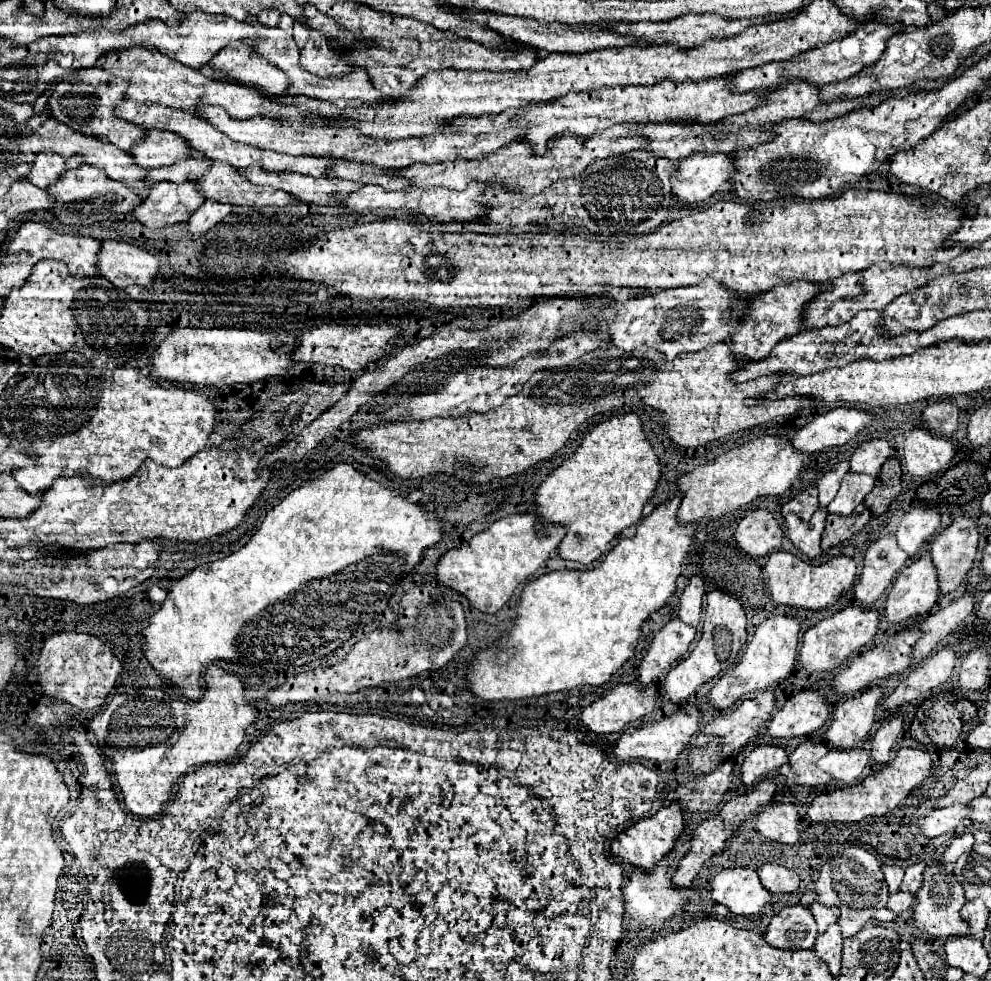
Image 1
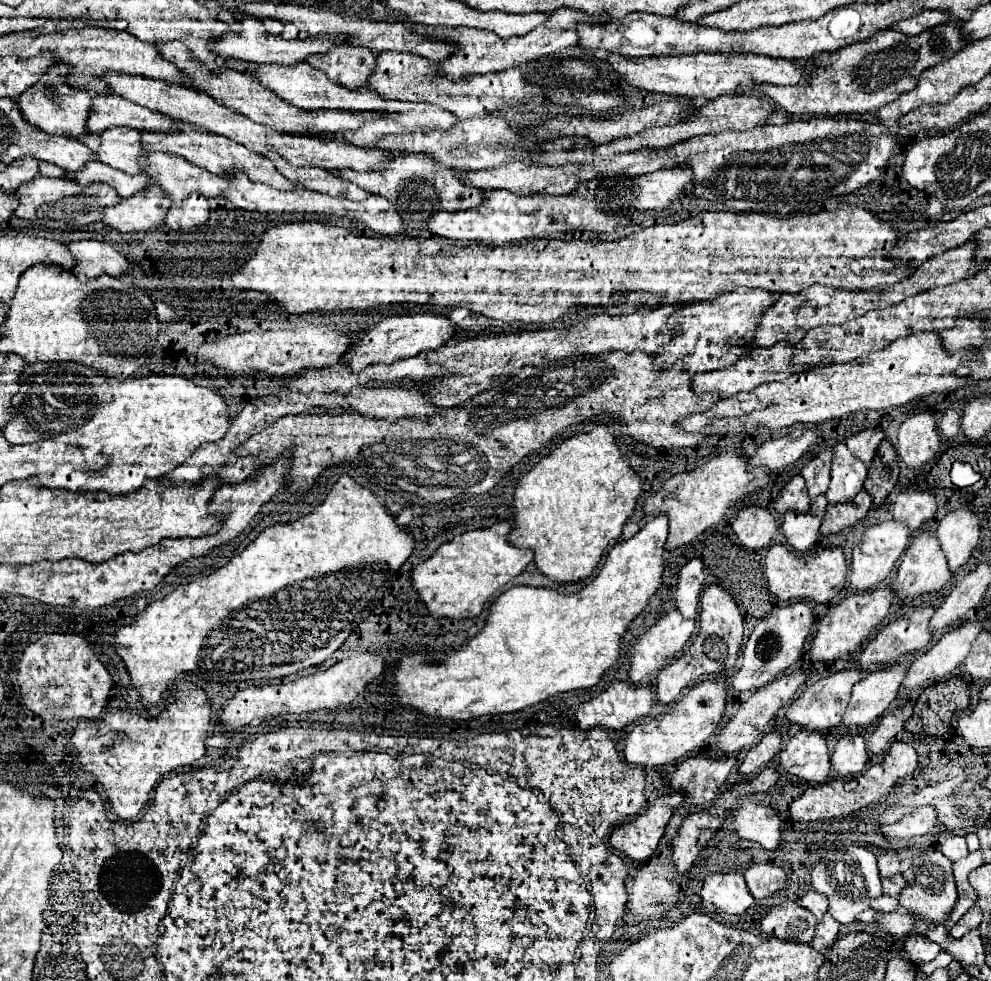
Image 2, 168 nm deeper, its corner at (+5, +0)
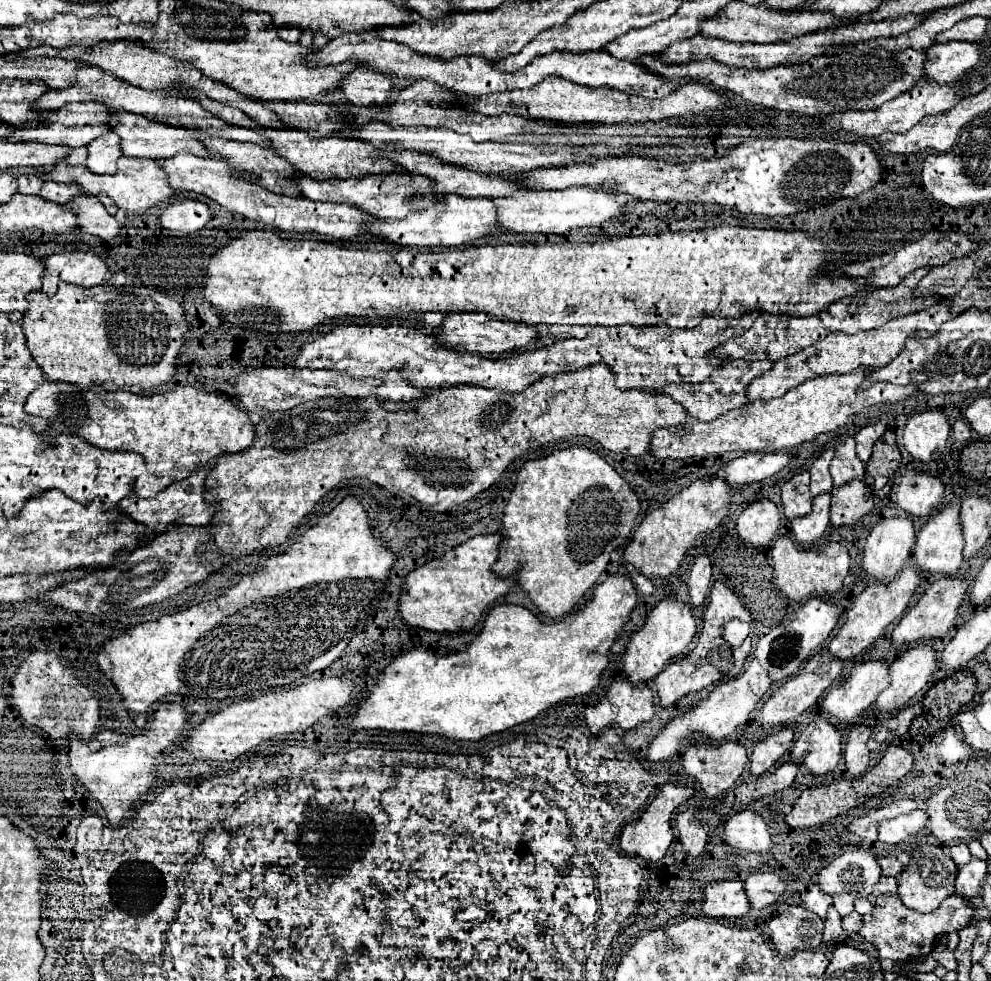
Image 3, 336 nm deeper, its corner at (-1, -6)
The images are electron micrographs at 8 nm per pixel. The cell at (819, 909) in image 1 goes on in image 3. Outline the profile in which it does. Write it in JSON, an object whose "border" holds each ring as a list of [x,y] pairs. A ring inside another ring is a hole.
{"border":[[[812,885],[810,887],[810,891],[806,893],[806,897],[804,897],[804,903],[802,903],[806,909],[810,909],[810,911],[814,911],[814,913],[818,913],[820,917],[824,917],[826,915],[826,911],[828,911],[828,907],[832,905],[832,897],[830,895],[826,895],[826,893],[822,893],[816,885]]]}

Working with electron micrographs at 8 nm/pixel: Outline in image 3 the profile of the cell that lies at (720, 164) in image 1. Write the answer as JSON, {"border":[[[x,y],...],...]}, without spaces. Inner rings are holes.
{"border":[[[568,187],[562,191],[520,191],[516,195],[508,195],[502,199],[494,199],[496,205],[496,223],[510,233],[566,233],[578,227],[598,225],[612,217],[620,217],[624,213],[624,205],[630,201],[626,195],[604,195],[604,191],[590,191],[588,187]]]}

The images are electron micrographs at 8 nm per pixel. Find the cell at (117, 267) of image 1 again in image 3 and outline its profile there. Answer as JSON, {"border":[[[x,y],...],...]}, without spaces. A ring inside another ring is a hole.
{"border":[[[64,251],[56,255],[46,255],[42,259],[44,281],[42,293],[56,295],[60,283],[74,283],[82,287],[102,285],[110,271],[102,257],[84,251]]]}

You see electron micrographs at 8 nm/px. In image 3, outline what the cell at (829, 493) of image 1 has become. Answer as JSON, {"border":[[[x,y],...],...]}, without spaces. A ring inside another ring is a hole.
{"border":[[[824,451],[810,467],[810,493],[812,497],[820,495],[820,493],[830,493],[832,491],[832,477],[830,477],[830,459],[832,459],[834,451]]]}

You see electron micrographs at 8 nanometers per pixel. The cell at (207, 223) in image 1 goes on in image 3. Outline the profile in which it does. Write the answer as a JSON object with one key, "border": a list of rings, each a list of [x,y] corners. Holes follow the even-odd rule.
{"border":[[[194,199],[172,203],[160,215],[160,223],[164,229],[180,233],[200,231],[208,223],[208,219],[210,219],[208,205]]]}

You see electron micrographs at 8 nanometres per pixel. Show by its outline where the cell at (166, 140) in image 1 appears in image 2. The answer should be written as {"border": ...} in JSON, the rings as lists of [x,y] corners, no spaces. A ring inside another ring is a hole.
{"border":[[[114,127],[102,133],[102,145],[98,149],[98,161],[120,169],[124,173],[136,175],[142,171],[140,157],[144,155],[142,149],[142,133],[130,127]]]}

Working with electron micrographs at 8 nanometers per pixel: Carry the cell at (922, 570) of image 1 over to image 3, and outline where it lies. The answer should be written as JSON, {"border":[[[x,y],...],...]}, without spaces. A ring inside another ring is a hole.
{"border":[[[954,499],[922,525],[914,549],[914,559],[920,571],[938,575],[956,575],[962,565],[962,549],[964,549],[964,537],[960,527],[960,501]]]}

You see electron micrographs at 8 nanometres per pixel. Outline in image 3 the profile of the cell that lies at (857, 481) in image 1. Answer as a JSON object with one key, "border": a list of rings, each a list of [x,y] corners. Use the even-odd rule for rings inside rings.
{"border":[[[848,437],[842,445],[836,447],[834,459],[830,463],[830,475],[836,487],[864,475],[864,463],[856,455],[856,443],[852,437]]]}

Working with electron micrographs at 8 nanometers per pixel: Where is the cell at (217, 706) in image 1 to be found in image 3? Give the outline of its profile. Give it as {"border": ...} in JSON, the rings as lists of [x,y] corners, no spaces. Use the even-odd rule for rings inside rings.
{"border":[[[162,703],[160,709],[154,713],[150,731],[142,735],[122,735],[116,731],[104,731],[102,739],[94,735],[90,739],[92,743],[83,740],[73,740],[70,743],[70,769],[76,775],[76,779],[86,787],[86,791],[94,793],[94,799],[104,807],[106,818],[111,825],[122,825],[126,817],[132,813],[132,807],[136,807],[136,803],[140,801],[138,797],[144,797],[152,791],[152,783],[156,779],[154,771],[162,765],[164,753],[170,753],[176,747],[180,735],[178,729],[182,729],[184,741],[186,719],[188,715],[180,707],[180,703]],[[103,781],[106,781],[104,785]]]}

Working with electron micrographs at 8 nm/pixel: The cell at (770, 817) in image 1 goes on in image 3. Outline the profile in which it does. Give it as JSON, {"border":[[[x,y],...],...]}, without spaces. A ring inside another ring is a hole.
{"border":[[[740,811],[732,815],[722,827],[722,839],[734,849],[766,853],[772,849],[772,837],[768,833],[768,825],[754,811]]]}

